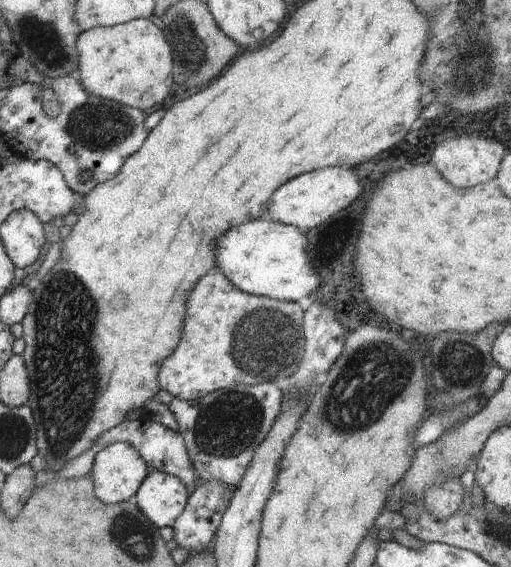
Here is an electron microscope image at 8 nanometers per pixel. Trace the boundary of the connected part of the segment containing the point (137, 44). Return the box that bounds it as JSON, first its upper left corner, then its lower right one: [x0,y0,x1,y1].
[75,18,176,113]

